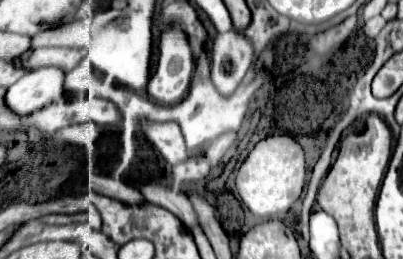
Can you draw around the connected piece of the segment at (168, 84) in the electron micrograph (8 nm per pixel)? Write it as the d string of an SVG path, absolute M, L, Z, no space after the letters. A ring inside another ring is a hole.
M176 27L162 33L160 59L148 83L148 95L158 105L174 105L186 97L194 73L194 59L186 35Z

